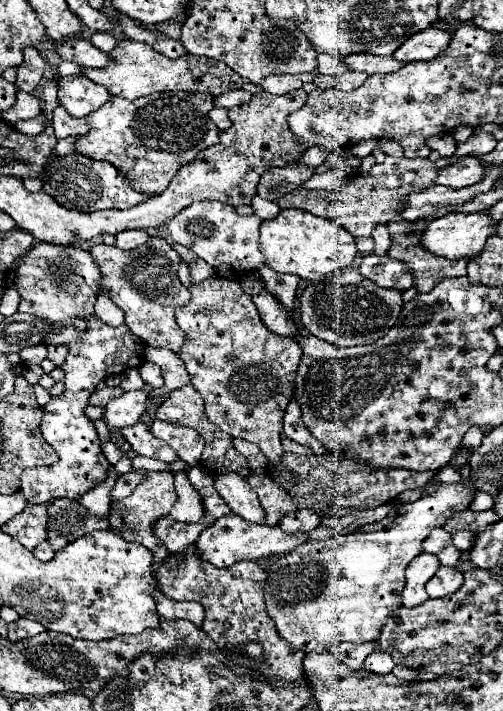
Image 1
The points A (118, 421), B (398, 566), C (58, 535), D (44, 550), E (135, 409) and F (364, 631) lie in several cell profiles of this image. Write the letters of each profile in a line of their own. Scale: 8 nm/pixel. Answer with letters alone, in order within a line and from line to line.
A E
B F
C
D

